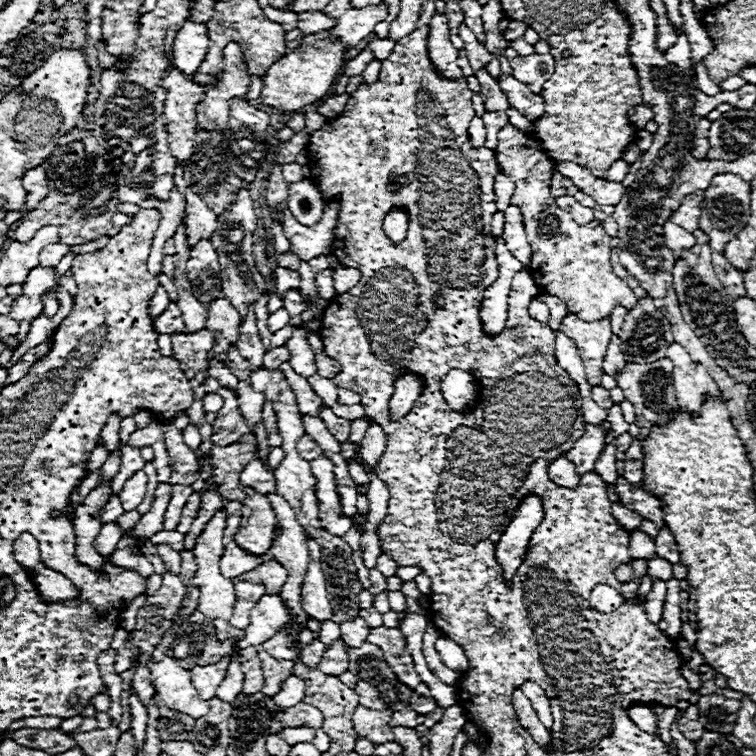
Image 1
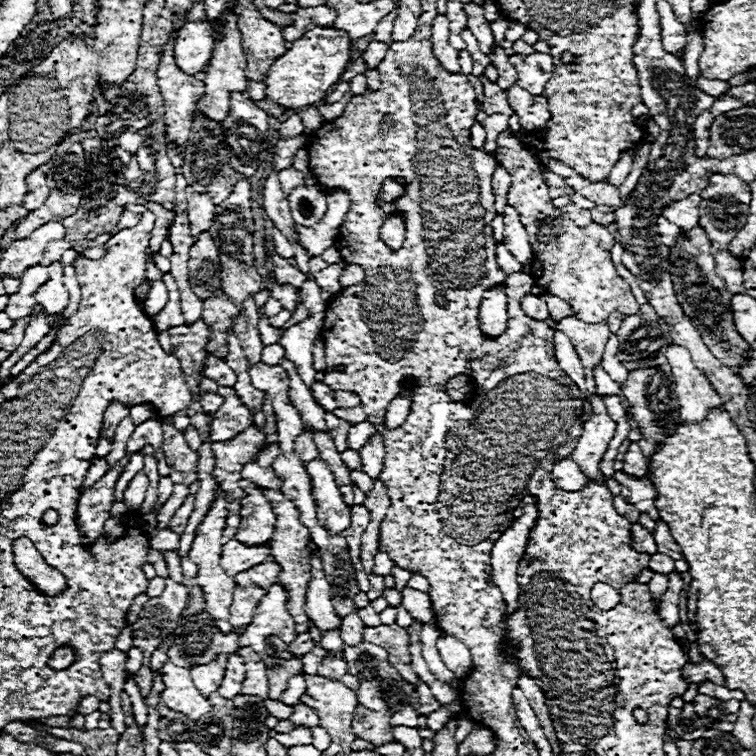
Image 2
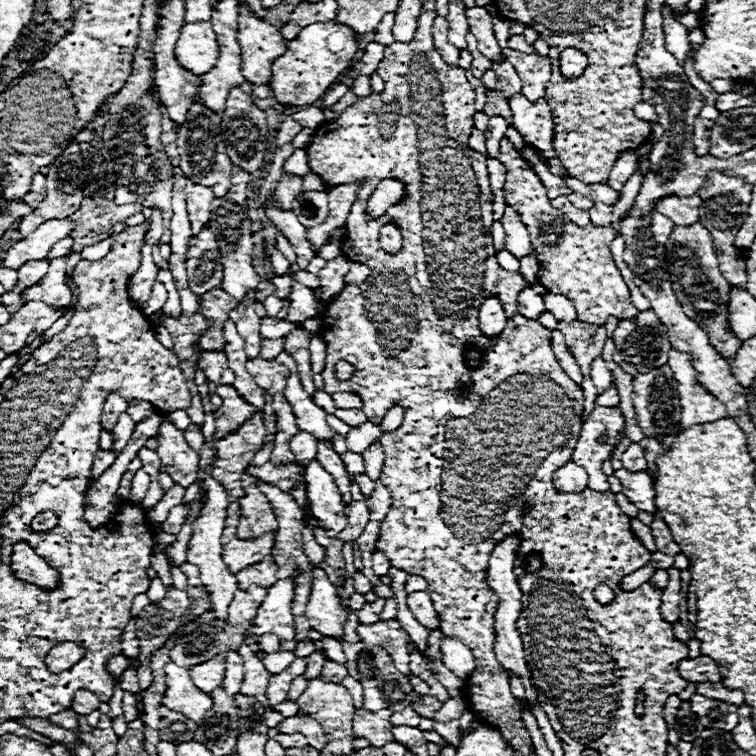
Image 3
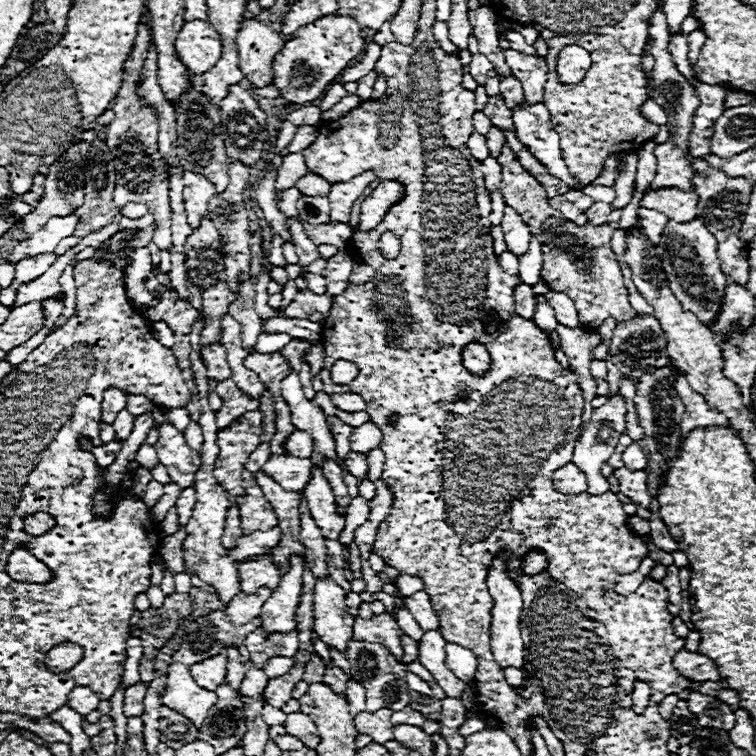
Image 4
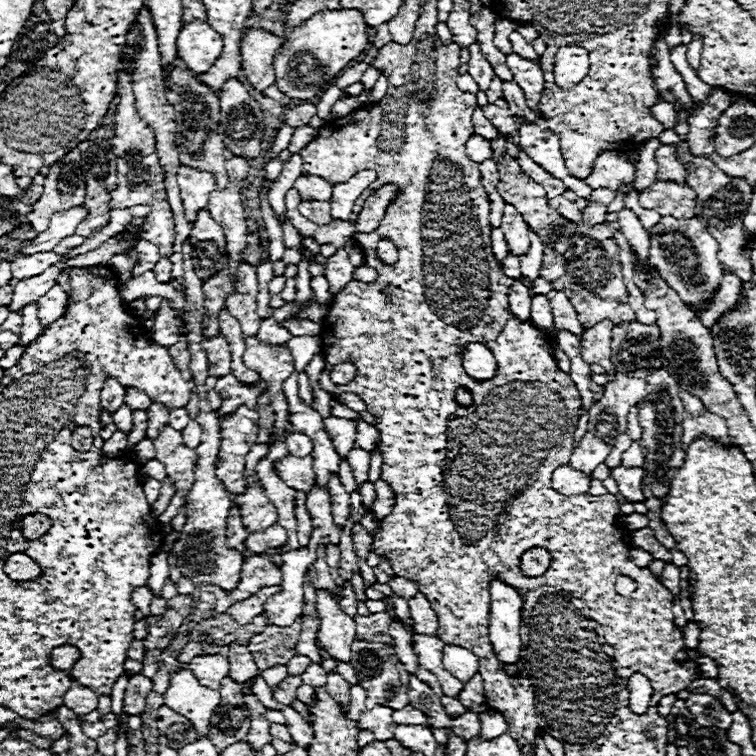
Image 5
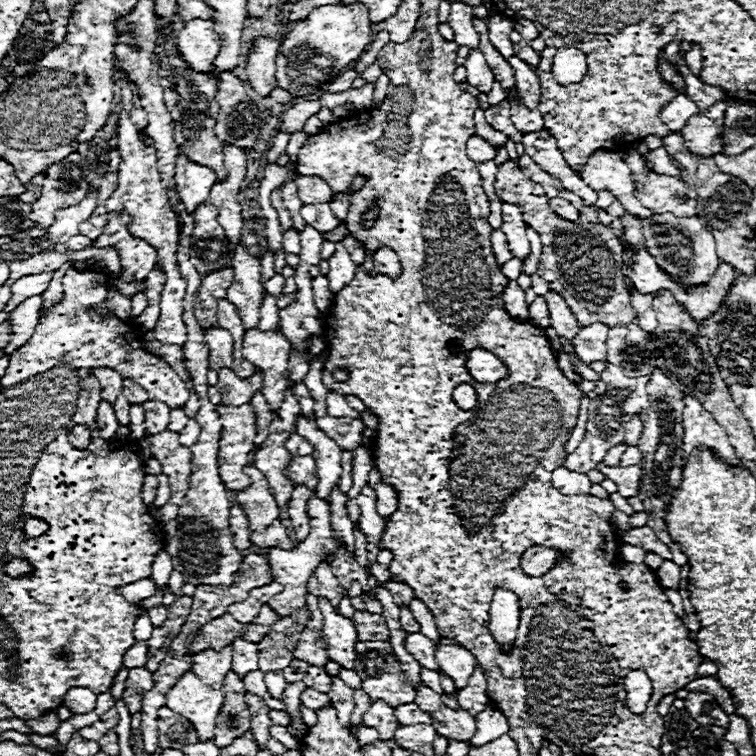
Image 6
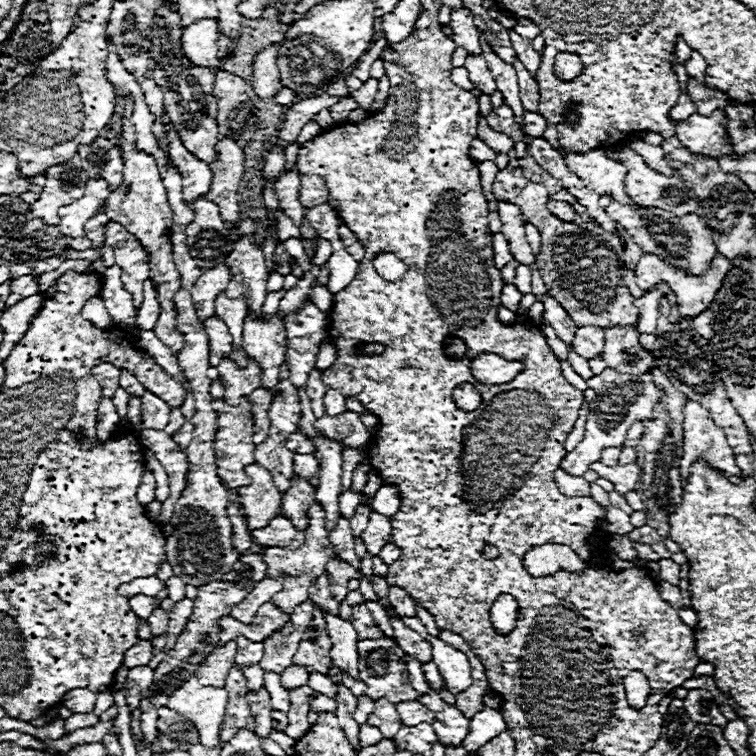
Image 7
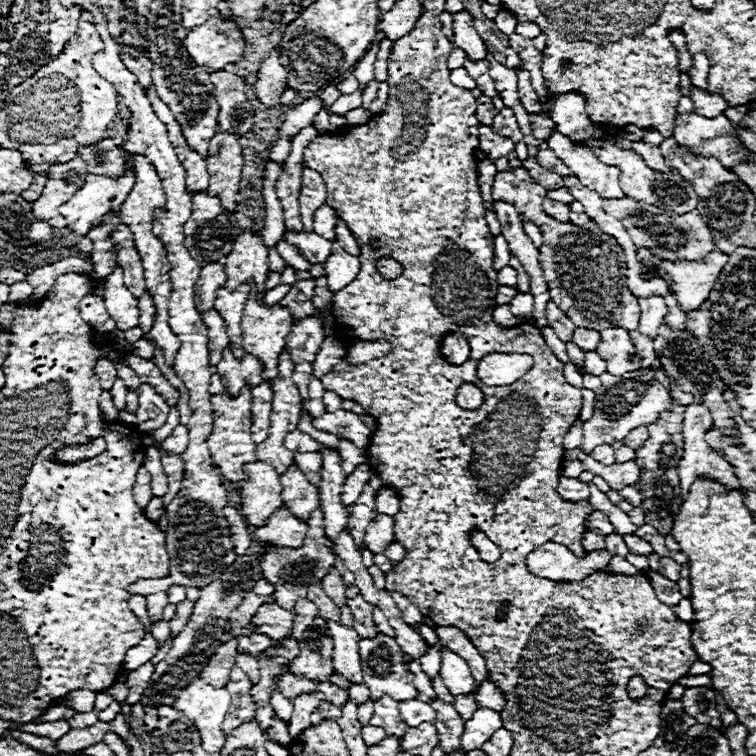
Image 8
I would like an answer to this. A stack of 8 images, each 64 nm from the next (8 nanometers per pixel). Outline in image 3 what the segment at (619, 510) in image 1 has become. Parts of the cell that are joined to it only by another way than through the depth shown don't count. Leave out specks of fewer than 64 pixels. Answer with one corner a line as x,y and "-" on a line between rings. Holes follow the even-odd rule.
620,492
620,494
616,494
616,502
618,502
618,506
620,506
620,510
626,514
626,516
630,516
630,518
634,518
636,514
638,514
638,508

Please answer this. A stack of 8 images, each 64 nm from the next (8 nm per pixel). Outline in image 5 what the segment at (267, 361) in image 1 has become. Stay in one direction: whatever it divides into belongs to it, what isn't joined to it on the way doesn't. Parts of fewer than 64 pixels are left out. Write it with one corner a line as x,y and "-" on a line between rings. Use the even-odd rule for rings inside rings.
274,318
262,320
258,336
260,336
260,340
268,340
270,344
286,344
292,338
292,334
286,328
282,328

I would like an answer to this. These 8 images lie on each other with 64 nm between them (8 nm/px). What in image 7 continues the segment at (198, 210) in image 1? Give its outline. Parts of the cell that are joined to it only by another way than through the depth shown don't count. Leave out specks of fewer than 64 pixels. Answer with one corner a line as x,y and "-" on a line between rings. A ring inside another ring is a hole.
172,122
166,124
166,134
168,134
170,154
174,158
174,164
178,166
180,174
184,176
184,180
182,180
184,200
188,200
188,204
192,204
196,200
196,196
204,196
210,190
212,172
206,162
202,162
200,158
196,158
192,152
188,152
184,148

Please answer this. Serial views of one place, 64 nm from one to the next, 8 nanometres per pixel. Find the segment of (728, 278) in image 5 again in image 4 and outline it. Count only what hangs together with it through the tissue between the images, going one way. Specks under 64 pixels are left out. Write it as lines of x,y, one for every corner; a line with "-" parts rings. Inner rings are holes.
728,282
724,290
724,300
718,312
718,318
710,326
714,334
730,332
730,326
742,318
742,324
748,328
752,326
752,312
754,312
754,296
740,284

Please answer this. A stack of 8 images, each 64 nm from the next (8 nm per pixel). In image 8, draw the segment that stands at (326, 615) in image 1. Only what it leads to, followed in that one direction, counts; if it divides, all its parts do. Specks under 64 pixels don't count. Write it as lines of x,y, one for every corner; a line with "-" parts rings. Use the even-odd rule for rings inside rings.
328,622
328,634
334,640
332,662
334,662
336,674
344,676
352,684
362,684
364,674
362,674
362,664
358,654
358,642
360,642
358,632
336,622

